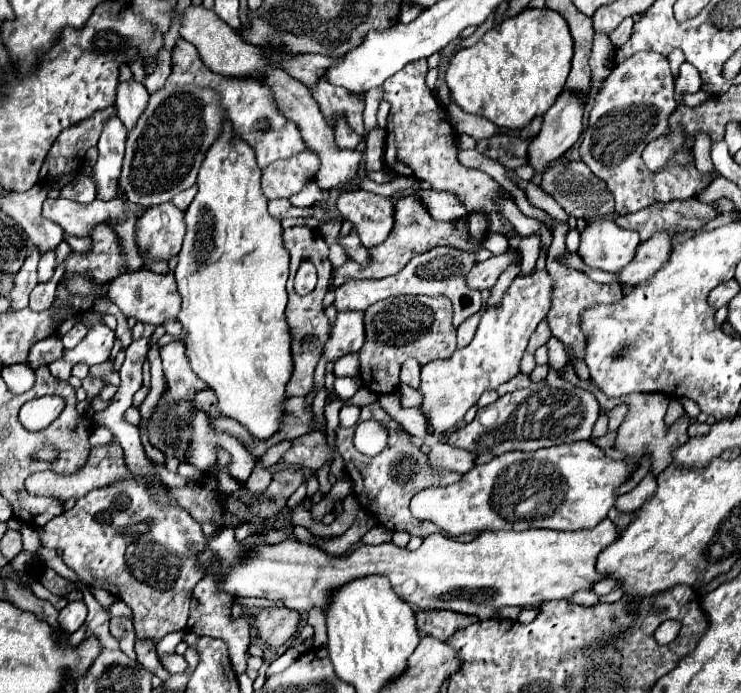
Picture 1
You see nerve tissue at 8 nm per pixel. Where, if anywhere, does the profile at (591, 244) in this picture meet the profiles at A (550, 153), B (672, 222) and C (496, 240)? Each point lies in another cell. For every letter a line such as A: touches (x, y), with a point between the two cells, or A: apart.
A: apart
B: touches (628, 229)
C: apart

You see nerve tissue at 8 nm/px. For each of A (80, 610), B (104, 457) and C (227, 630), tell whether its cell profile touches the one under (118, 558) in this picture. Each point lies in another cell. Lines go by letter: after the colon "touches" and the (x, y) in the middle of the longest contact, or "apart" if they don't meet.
A: apart
B: touches (105, 486)
C: touches (190, 601)

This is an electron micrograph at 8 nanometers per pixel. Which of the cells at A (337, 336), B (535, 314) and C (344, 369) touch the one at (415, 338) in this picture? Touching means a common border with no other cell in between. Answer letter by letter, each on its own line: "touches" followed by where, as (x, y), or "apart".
A: touches (364, 332)
B: touches (440, 358)
C: touches (359, 363)

